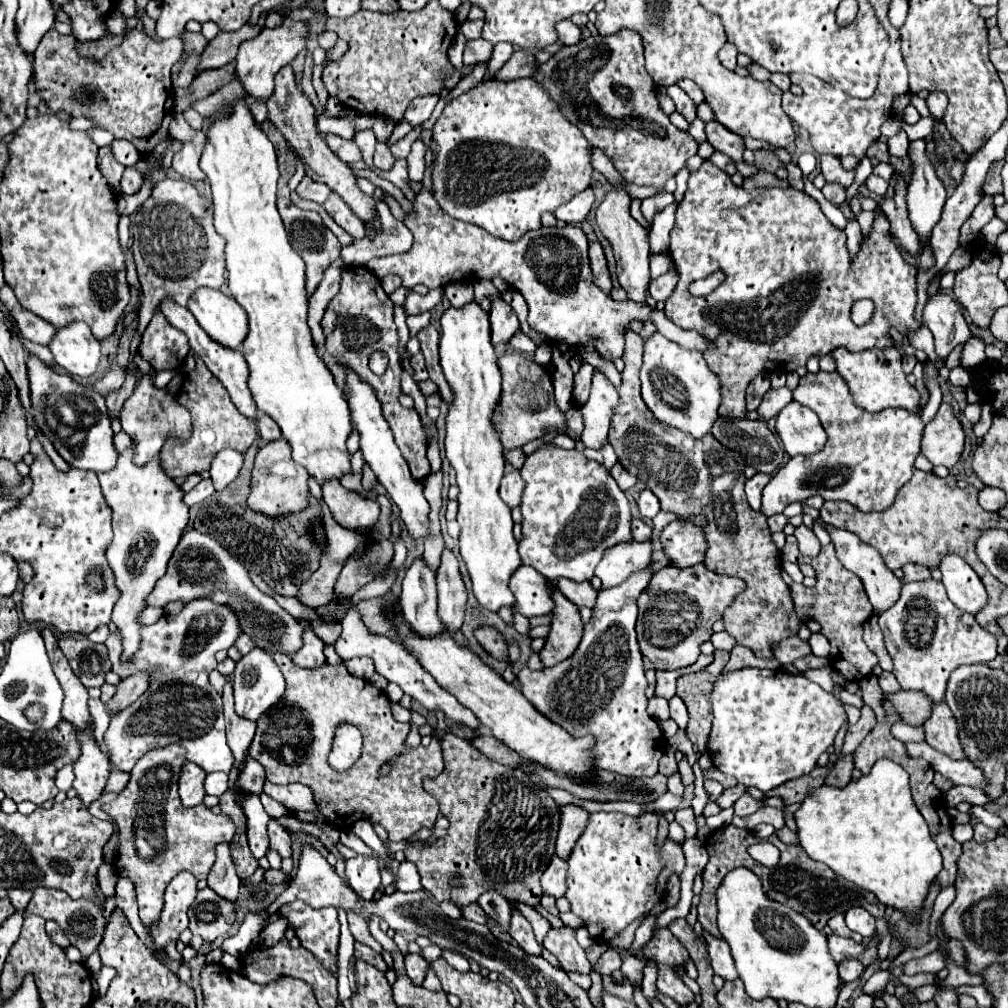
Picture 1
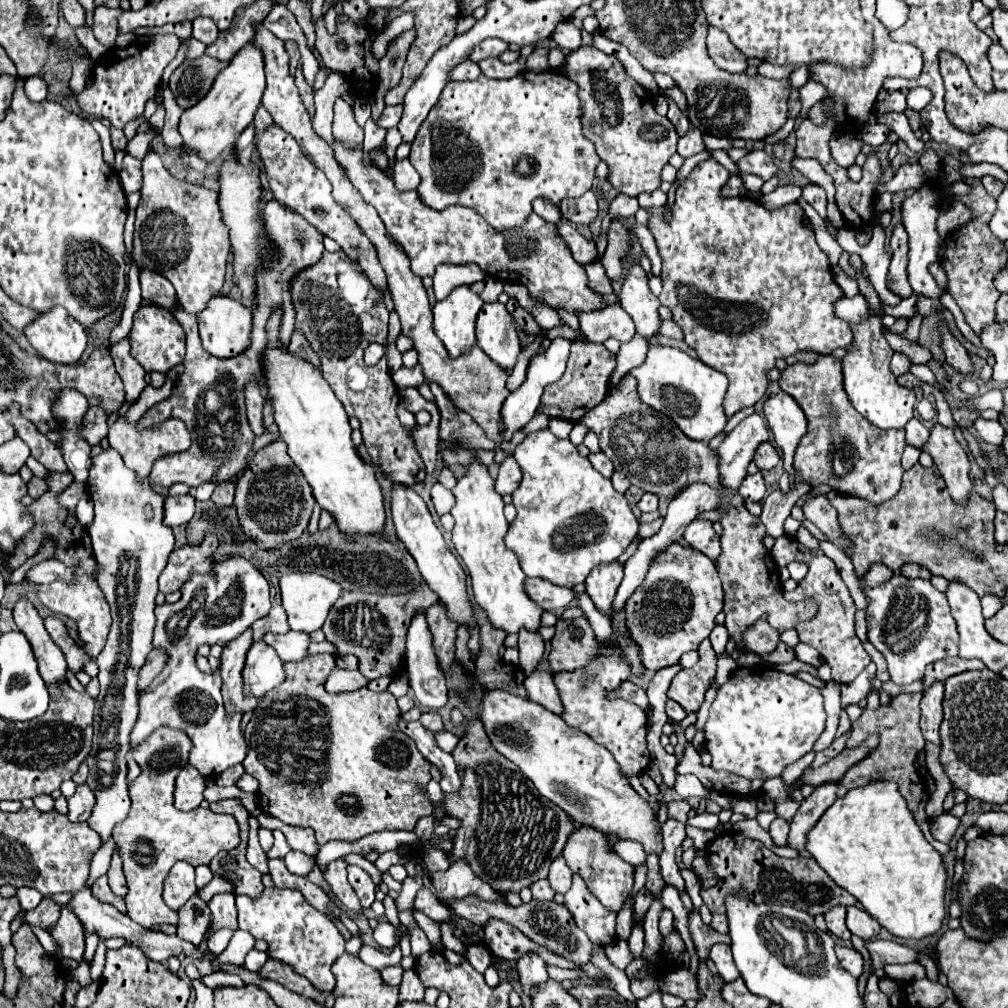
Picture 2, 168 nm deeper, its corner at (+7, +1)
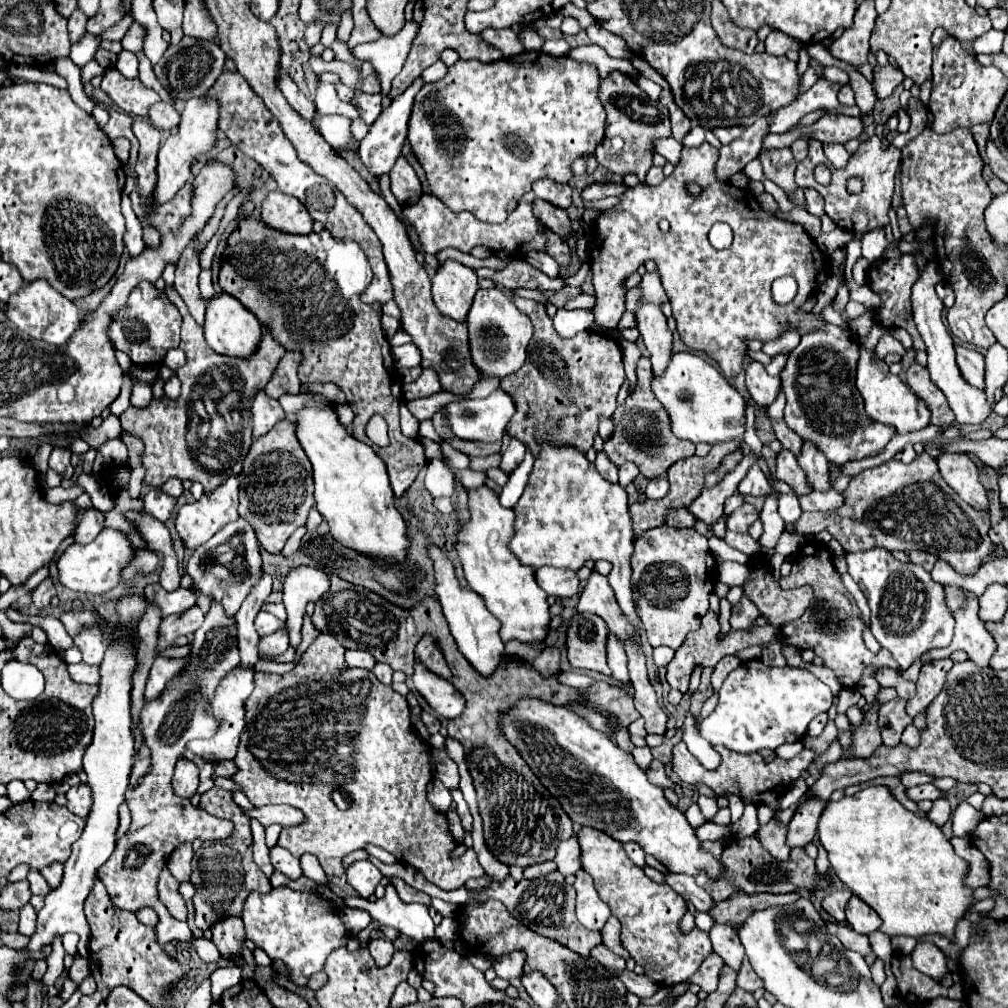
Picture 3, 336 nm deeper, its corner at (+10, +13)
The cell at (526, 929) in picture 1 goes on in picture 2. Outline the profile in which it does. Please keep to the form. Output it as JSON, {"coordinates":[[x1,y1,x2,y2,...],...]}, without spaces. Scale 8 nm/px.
{"coordinates":[[525,954,523,958,517,960,517,972,519,972,519,980,523,984,523,992,527,996,531,996,531,990,539,984,547,982,547,970,545,970,545,962,537,956,537,954]]}

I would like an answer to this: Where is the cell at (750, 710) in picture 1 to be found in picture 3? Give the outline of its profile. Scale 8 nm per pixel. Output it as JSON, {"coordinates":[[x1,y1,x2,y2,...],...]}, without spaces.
{"coordinates":[[746,660,732,670,720,692,718,704,702,722,700,734,712,744,720,744,736,754,754,754,762,748,776,750,786,742,804,738,810,720,832,706,830,688,810,670,794,666,766,666,762,660]]}

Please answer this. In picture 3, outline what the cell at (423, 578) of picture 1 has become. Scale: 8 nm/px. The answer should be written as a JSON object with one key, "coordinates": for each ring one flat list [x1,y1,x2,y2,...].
{"coordinates":[[420,660,414,664,412,676,414,688,426,698,426,702,444,718,456,718,464,710,462,694,446,680,438,678,438,674,430,672]]}

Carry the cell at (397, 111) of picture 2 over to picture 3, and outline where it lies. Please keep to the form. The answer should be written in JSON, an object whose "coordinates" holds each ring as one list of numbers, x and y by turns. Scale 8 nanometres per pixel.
{"coordinates":[[360,94,352,98,352,104,360,110,362,120,370,126,382,112,382,94]]}

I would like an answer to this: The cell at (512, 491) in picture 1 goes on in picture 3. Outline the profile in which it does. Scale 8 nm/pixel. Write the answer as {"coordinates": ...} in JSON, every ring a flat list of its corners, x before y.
{"coordinates":[[512,438,510,440,510,444,508,444,508,448,504,450,504,454,502,454,502,462,500,462,500,470,504,472,504,474,512,474,518,466,520,466,520,462,524,460,524,444,520,442,520,440,516,440,516,438]]}

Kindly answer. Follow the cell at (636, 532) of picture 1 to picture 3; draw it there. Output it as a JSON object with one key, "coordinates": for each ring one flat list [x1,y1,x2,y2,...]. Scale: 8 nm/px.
{"coordinates":[[678,508,678,510,670,510,664,518,664,524,668,526,694,526,694,516,686,510,686,508]]}

